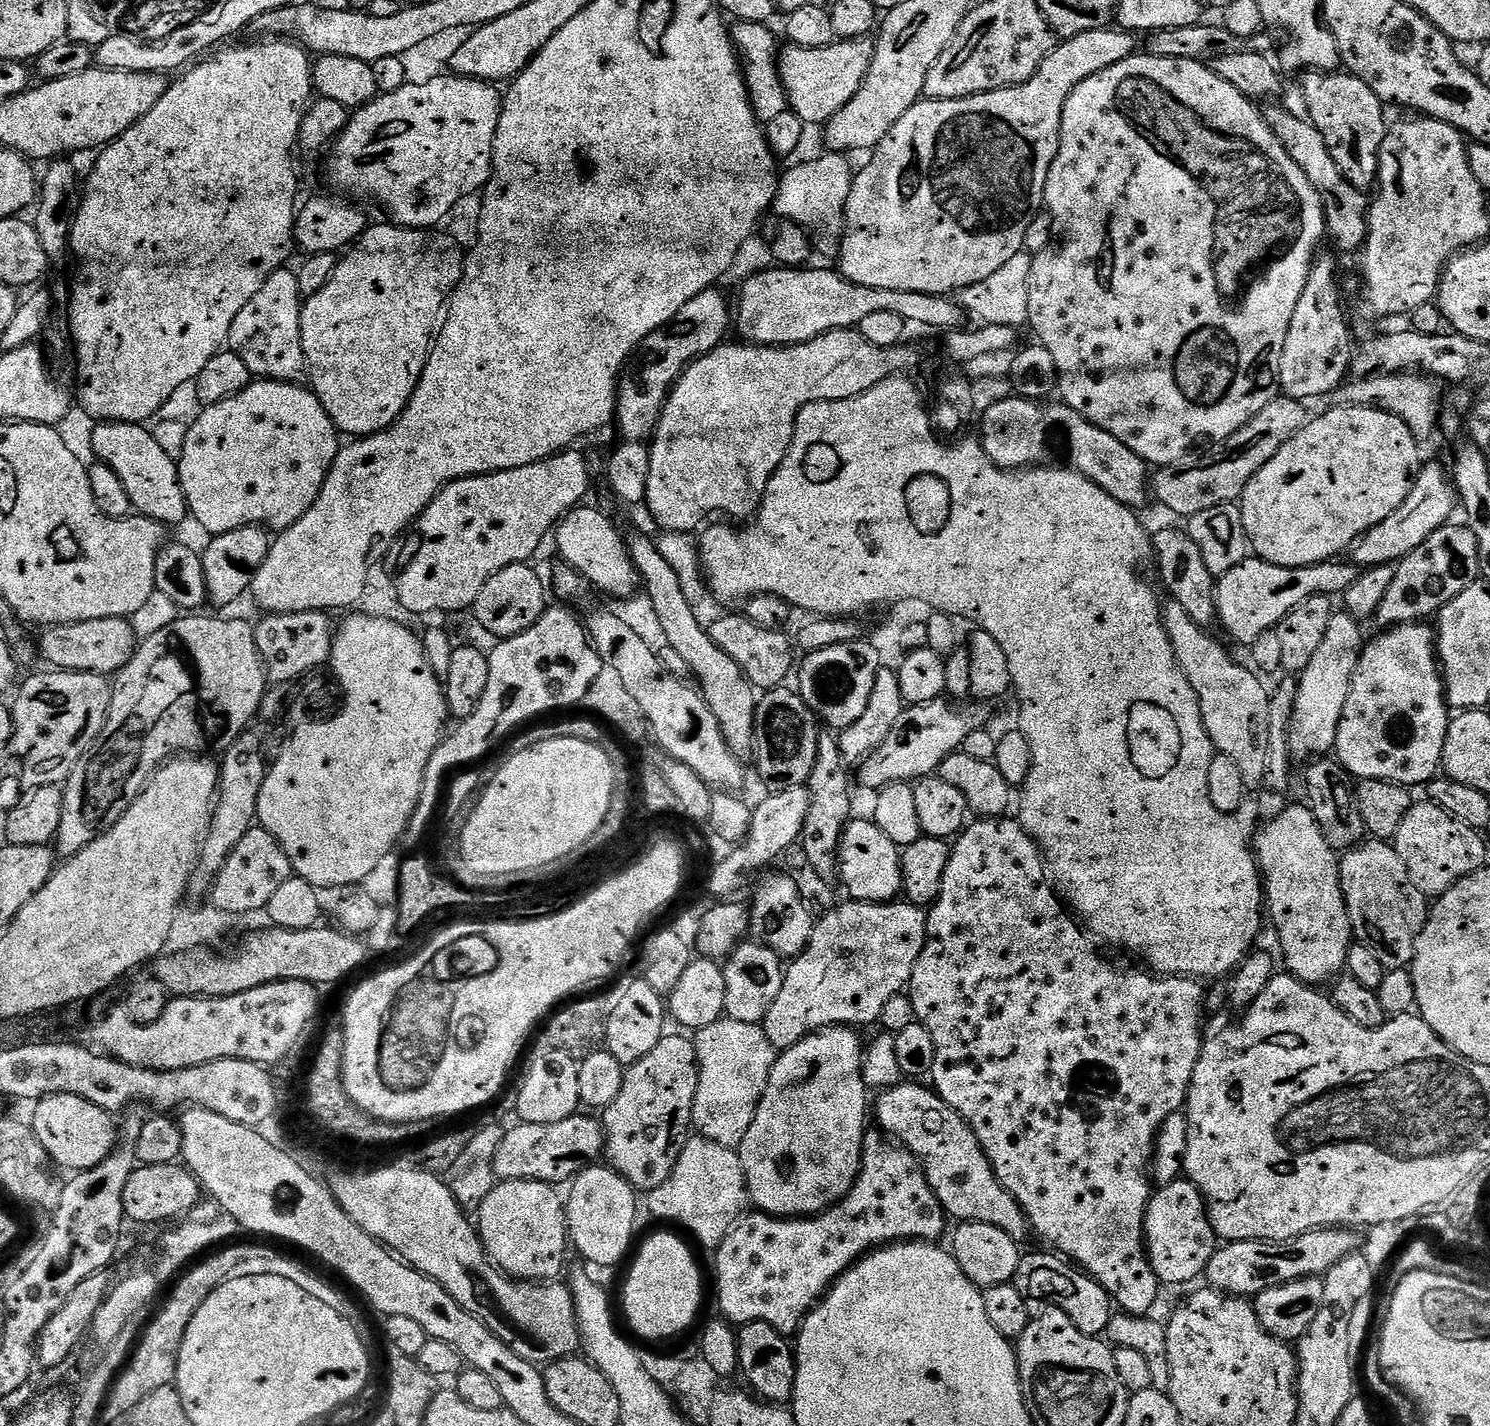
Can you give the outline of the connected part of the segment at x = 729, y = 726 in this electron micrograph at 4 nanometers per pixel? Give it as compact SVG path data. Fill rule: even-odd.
M636 532L627 537L628 552L632 556L632 564L636 568L637 577L642 581L642 588L648 591L648 600L652 603L652 612L660 623L660 632L664 635L663 643L674 648L683 657L691 675L700 679L698 691L703 696L714 718L718 718L718 726L726 738L733 754L741 758L751 757L754 752L755 714L758 703L757 689L744 676L744 671L726 654L726 650L718 650L714 638L710 638L707 627L696 617L693 601L682 594L682 582L678 582L678 574L674 574L674 566L662 558L659 543L655 539Z

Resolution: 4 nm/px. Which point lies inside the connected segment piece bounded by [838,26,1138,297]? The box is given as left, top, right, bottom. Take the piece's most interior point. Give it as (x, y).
(945, 200)

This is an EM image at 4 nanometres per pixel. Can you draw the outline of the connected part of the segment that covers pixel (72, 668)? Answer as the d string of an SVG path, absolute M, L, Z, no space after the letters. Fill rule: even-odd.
M102 618L77 624L58 624L45 627L41 632L44 633L41 634L40 640L38 639L39 655L42 660L44 656L45 662L48 663L45 665L65 672L93 672L99 676L111 677L121 668L126 667L138 647L136 631L132 629L131 619L128 618Z

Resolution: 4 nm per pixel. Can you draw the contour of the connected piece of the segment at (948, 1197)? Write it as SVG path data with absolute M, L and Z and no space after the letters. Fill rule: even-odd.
M901 1082L895 1084L893 1088L885 1088L879 1093L880 1096L875 1097L874 1100L874 1120L877 1120L879 1131L883 1132L885 1136L889 1138L895 1138L899 1143L903 1144L905 1148L910 1149L915 1154L916 1159L920 1162L920 1167L923 1168L926 1178L930 1182L930 1186L934 1190L934 1194L938 1198L938 1202L943 1206L945 1213L949 1217L953 1216L953 1221L956 1222L986 1222L986 1226L998 1226L998 1230L1006 1230L1006 1234L1010 1234L1010 1238L1014 1238L1017 1242L1024 1242L1027 1236L1030 1236L1030 1229L1028 1227L1028 1219L1026 1214L1022 1210L1022 1206L1018 1206L1016 1199L1010 1195L1009 1192L1002 1186L1002 1182L998 1182L998 1178L994 1174L992 1164L986 1158L986 1154L980 1148L978 1138L974 1134L974 1130L969 1126L966 1121L959 1114L957 1114L940 1096L936 1095L935 1091L931 1087L925 1086L920 1082Z

